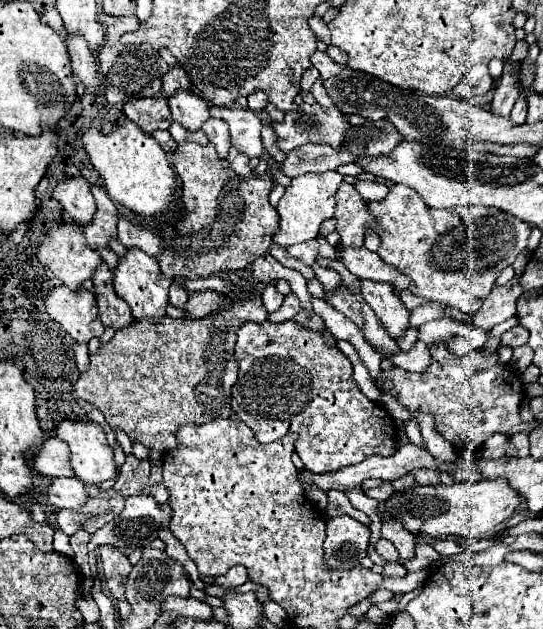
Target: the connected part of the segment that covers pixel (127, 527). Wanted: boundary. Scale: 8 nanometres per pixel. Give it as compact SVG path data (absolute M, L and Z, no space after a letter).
M139 493L135 497L129 497L125 501L125 507L123 511L111 521L107 523L105 527L101 527L99 531L95 531L91 535L91 541L89 541L89 549L95 549L95 547L101 547L101 545L111 545L111 547L117 547L117 549L127 549L127 547L137 547L141 541L149 539L157 539L157 531L159 527L163 525L169 525L171 521L171 507L169 505L161 505L155 501L153 495L145 495L145 493Z

